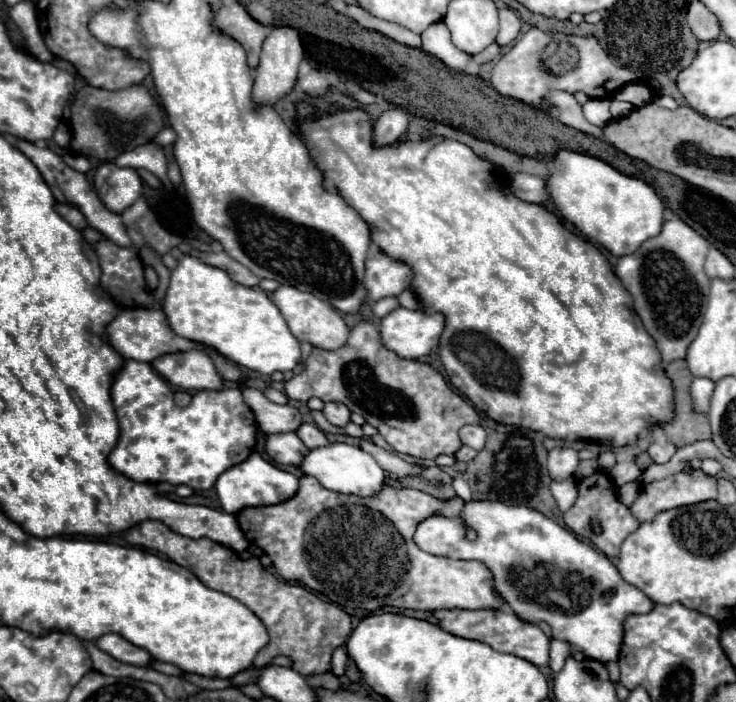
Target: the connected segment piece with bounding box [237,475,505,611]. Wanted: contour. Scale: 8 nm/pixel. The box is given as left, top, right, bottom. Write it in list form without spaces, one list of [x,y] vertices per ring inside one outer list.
[[[303,475],[299,479],[299,491],[295,493],[295,497],[291,497],[289,501],[283,501],[283,503],[277,503],[277,505],[269,505],[269,507],[247,507],[243,511],[237,513],[237,519],[239,519],[239,525],[245,533],[245,537],[249,539],[249,543],[257,545],[259,549],[263,549],[271,561],[273,561],[273,567],[277,569],[277,573],[287,579],[287,581],[297,581],[313,591],[319,591],[323,595],[327,595],[333,603],[345,607],[345,609],[367,609],[367,611],[373,611],[373,609],[379,609],[379,607],[385,607],[385,605],[395,605],[397,599],[401,599],[401,609],[419,609],[419,611],[437,611],[437,609],[499,609],[505,605],[505,601],[501,601],[501,597],[497,597],[497,591],[493,589],[493,573],[489,573],[487,565],[481,563],[481,561],[455,561],[455,559],[445,559],[445,557],[437,557],[437,555],[431,555],[431,553],[425,553],[421,551],[415,541],[413,541],[413,533],[415,533],[415,527],[425,521],[427,517],[431,515],[443,515],[443,517],[461,517],[463,513],[463,499],[461,497],[453,497],[449,501],[439,501],[435,499],[433,495],[427,495],[423,491],[417,491],[417,489],[395,489],[395,487],[383,487],[383,491],[375,497],[357,497],[357,495],[341,495],[341,493],[335,493],[335,491],[329,491],[325,487],[321,487],[321,483],[315,479],[315,477],[309,477],[309,475]]]

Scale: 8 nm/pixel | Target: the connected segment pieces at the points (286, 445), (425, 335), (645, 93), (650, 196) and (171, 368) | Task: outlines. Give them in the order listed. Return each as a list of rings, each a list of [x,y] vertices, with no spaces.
[[[275,433],[267,435],[267,453],[279,465],[299,467],[309,449],[295,433]]]
[[[399,307],[381,319],[381,343],[401,359],[419,359],[439,345],[443,321],[441,313],[427,315]]]
[[[627,83],[613,95],[613,99],[633,103],[635,107],[641,107],[641,105],[653,101],[653,97],[655,97],[655,93],[643,83]]]
[[[559,151],[553,159],[555,173],[547,181],[549,195],[561,215],[571,221],[591,243],[623,257],[635,253],[663,225],[663,201],[643,181],[615,171],[611,165],[573,151]]]
[[[185,351],[157,357],[151,363],[159,375],[163,375],[171,385],[187,391],[219,391],[223,389],[223,379],[217,373],[211,357],[205,351]]]

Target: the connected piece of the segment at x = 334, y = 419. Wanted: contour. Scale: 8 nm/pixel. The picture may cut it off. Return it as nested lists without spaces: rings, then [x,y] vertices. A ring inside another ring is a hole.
[[[325,403],[323,415],[327,417],[329,423],[333,423],[333,425],[337,425],[337,427],[343,427],[343,425],[349,423],[351,411],[349,411],[345,405],[341,405],[341,403]]]

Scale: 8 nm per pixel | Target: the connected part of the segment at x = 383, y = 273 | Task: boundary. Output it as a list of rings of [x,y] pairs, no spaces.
[[[377,251],[367,263],[365,263],[365,277],[363,287],[367,291],[369,301],[379,301],[383,297],[399,295],[409,287],[411,281],[411,269],[387,257],[383,251]]]

